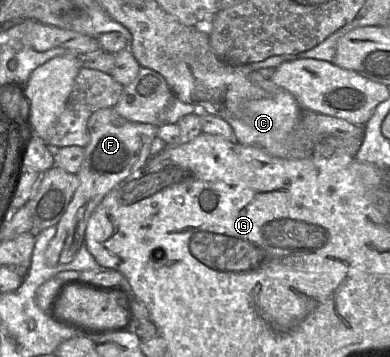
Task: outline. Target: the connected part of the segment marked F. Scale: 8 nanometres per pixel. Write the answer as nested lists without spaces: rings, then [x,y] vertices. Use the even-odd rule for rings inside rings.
[[[113,107],[95,111],[87,122],[89,143],[85,147],[84,159],[77,176],[78,187],[68,205],[68,208],[56,225],[56,234],[50,241],[46,252],[45,262],[49,267],[70,263],[84,243],[85,230],[88,220],[103,198],[119,183],[139,170],[151,157],[150,148],[158,133],[158,126],[146,123],[131,122],[120,116]]]

